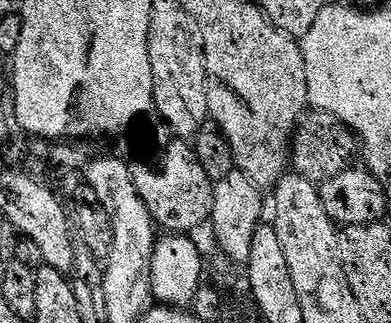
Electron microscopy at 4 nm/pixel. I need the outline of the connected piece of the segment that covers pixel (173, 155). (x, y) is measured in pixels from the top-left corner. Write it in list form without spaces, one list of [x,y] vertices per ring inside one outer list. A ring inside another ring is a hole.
[[[159,123],[148,133],[144,150],[131,162],[134,187],[146,203],[153,222],[161,230],[188,235],[199,225],[207,226],[214,203],[214,182],[209,170],[196,157],[193,146],[181,139],[167,124]]]

